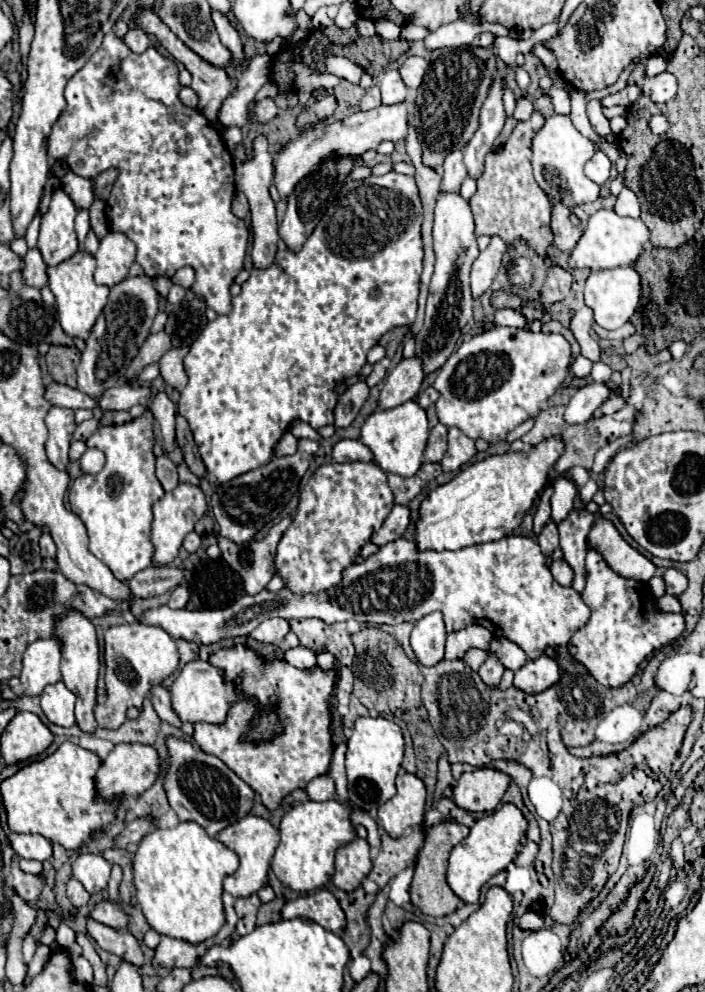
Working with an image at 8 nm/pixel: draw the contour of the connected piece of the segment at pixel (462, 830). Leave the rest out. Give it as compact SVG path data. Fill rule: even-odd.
M446 821L446 823L440 823L436 827L428 829L424 845L422 845L416 865L414 865L414 879L410 885L412 905L418 907L422 913L432 915L432 917L444 917L444 915L450 915L458 907L460 899L452 893L452 889L446 883L446 865L448 865L448 855L450 855L452 847L456 843L460 843L468 835L468 831L470 829L466 825L460 825L456 821Z

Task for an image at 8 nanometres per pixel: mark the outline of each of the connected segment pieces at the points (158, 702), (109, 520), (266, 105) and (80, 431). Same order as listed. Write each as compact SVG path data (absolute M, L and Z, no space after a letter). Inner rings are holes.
M152 685L150 689L150 699L152 699L152 705L154 705L154 711L158 713L160 719L180 727L182 721L176 717L176 713L172 713L172 705L170 705L170 697L168 697L168 689L162 687L162 685Z
M146 411L140 419L124 425L102 425L86 445L100 449L106 455L106 465L100 473L82 473L70 483L70 511L86 525L90 553L108 565L116 579L126 581L152 565L152 505L164 495L164 489L154 475L152 413Z
M264 99L264 101L256 103L256 105L250 105L250 109L254 111L252 121L270 121L278 113L278 107L276 107L274 99Z
M90 419L90 421L84 421L84 423L80 423L78 427L76 427L76 431L74 431L74 439L80 439L80 441L86 441L96 429L98 429L98 421L96 419Z

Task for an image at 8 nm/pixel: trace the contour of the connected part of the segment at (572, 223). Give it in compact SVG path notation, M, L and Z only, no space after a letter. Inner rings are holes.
M554 201L550 231L554 235L554 247L568 253L568 249L572 249L572 245L576 245L576 241L580 239L582 225L580 225L580 219L564 203Z

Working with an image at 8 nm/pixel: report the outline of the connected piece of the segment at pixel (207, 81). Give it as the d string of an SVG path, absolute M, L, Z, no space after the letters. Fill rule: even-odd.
M140 11L138 17L136 17L136 23L140 29L144 29L146 33L152 33L160 39L160 43L170 51L170 55L176 59L176 61L182 61L184 67L192 73L192 89L196 91L198 95L198 109L204 113L204 117L208 117L208 121L216 121L216 113L218 113L218 107L222 105L222 101L226 99L226 95L232 93L232 87L234 87L234 79L228 77L228 73L224 73L224 69L216 69L214 65L208 65L204 59L196 57L196 53L192 53L162 21L156 13L148 13L148 11Z

